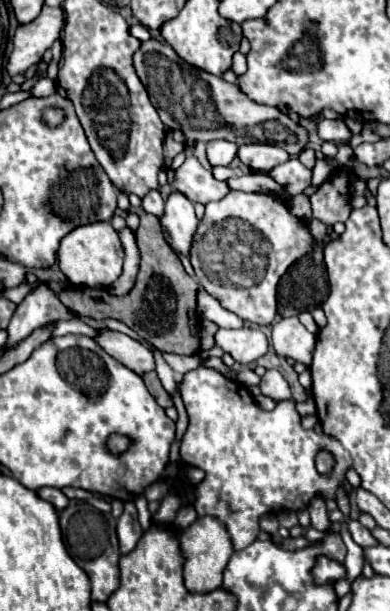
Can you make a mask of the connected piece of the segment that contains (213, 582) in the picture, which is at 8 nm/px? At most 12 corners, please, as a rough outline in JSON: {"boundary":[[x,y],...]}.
{"boundary":[[217,517],[181,533],[189,591],[221,587],[233,551]]}

